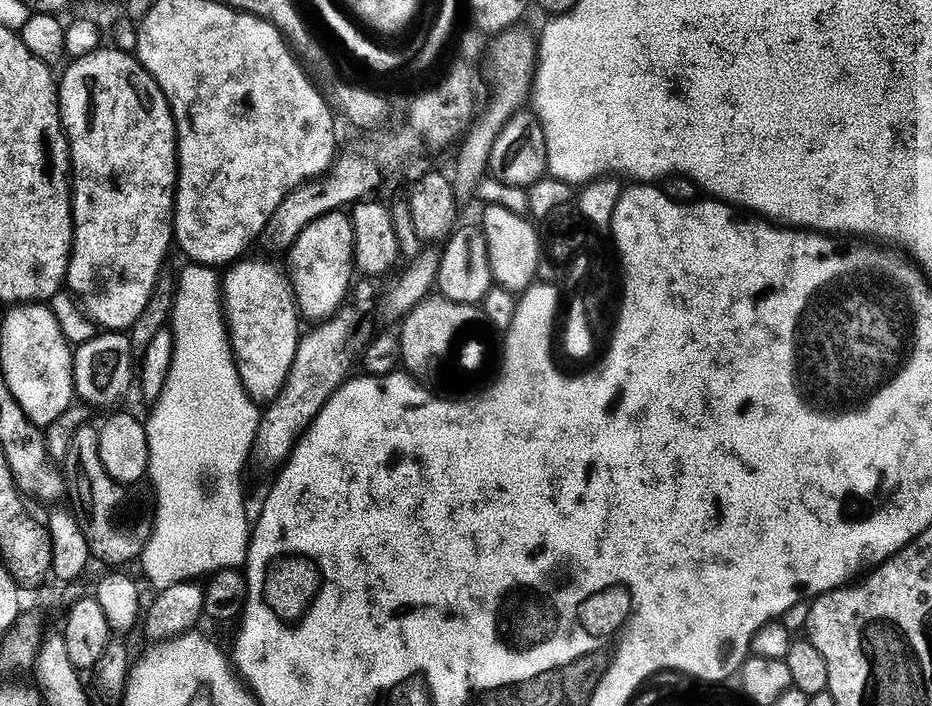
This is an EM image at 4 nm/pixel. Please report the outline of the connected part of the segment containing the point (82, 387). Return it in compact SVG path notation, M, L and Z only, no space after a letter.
M122 332L99 333L93 340L88 340L79 349L75 349L72 357L72 382L74 392L92 408L112 408L120 404L128 396L128 391L134 388L138 376L138 360L132 357L134 343L131 335Z

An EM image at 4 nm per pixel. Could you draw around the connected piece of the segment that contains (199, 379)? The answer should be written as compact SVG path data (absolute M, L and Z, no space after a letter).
M195 262L187 265L178 272L178 287L175 293L175 304L172 308L170 319L170 329L173 336L173 364L170 366L169 377L166 378L165 388L158 393L160 400L156 404L156 409L152 412L152 417L147 417L146 427L148 430L148 476L152 480L152 488L156 491L156 512L154 508L154 523L152 525L152 536L148 539L148 544L144 547L142 565L144 572L148 575L150 583L156 587L156 590L163 590L170 586L178 586L189 582L199 581L201 578L207 578L213 572L221 572L227 568L237 570L243 569L244 563L250 557L250 520L248 524L248 508L244 505L244 484L240 480L216 480L209 486L208 492L200 492L196 485L196 472L240 472L248 464L248 456L253 455L254 445L256 443L256 431L260 425L262 415L261 409L248 396L248 392L242 386L240 375L236 369L236 358L232 355L232 342L226 317L222 309L222 280L218 275L217 269L212 266L205 266Z

